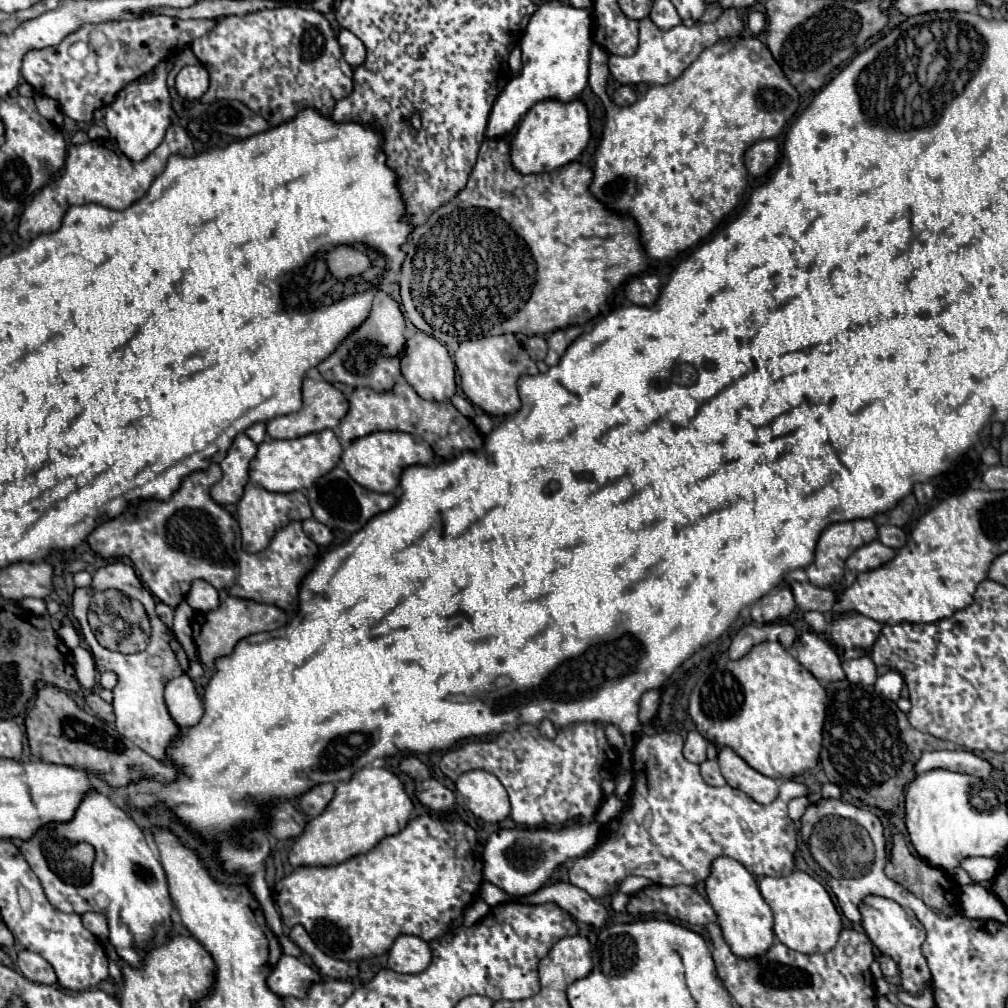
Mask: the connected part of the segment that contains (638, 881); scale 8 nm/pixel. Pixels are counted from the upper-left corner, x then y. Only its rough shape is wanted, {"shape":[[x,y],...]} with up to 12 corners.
{"shape":[[629,876],[621,884],[621,892],[635,894],[653,884],[641,876]]}

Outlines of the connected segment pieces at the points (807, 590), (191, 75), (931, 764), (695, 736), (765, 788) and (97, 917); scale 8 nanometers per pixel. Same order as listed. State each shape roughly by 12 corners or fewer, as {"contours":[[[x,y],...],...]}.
{"contours":[[[795,584],[797,608],[827,614],[835,604],[829,588]],[[183,66],[175,78],[181,98],[197,100],[209,88],[207,70]],[[967,750],[925,752],[915,764],[989,778],[993,766]],[[699,732],[685,738],[683,756],[693,764],[707,758],[707,740]],[[731,748],[717,762],[729,786],[759,804],[777,798],[777,780],[753,770]],[[85,912],[85,928],[105,942],[109,928],[103,914]]]}

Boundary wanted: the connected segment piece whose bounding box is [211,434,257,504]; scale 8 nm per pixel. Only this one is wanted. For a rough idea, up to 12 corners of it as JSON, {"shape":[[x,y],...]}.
{"shape":[[239,434],[211,490],[217,504],[237,504],[257,444]]}

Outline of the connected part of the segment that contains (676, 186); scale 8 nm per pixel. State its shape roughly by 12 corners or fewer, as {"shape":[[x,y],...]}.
{"shape":[[755,36],[607,110],[591,192],[675,258],[739,204],[799,108]]}

